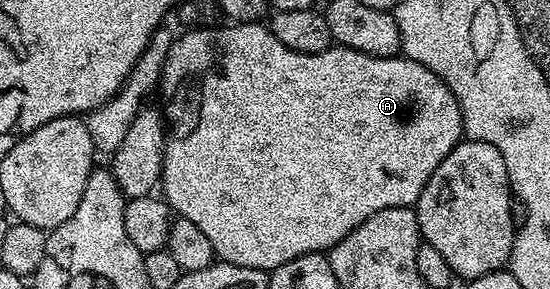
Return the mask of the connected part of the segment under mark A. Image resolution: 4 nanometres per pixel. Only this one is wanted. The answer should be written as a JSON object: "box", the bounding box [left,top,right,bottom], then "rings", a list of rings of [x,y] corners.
{"box":[159,22,463,272],"rings":[[[229,22],[224,26],[226,28],[214,26],[182,31],[182,36],[178,35],[174,39],[167,54],[159,85],[159,92],[165,99],[163,119],[167,125],[160,191],[165,203],[178,217],[189,219],[199,230],[203,230],[214,247],[218,261],[269,272],[283,266],[283,262],[291,262],[291,258],[299,258],[303,254],[328,253],[340,240],[347,238],[351,230],[367,222],[367,218],[379,214],[379,210],[416,205],[439,162],[443,162],[443,158],[447,158],[447,154],[451,154],[453,147],[463,139],[461,107],[455,94],[451,94],[440,76],[436,76],[419,62],[401,54],[375,58],[359,50],[340,46],[331,46],[319,54],[299,54],[283,46],[283,42],[279,42],[279,38],[275,38],[275,34],[271,34],[264,23]]]}

